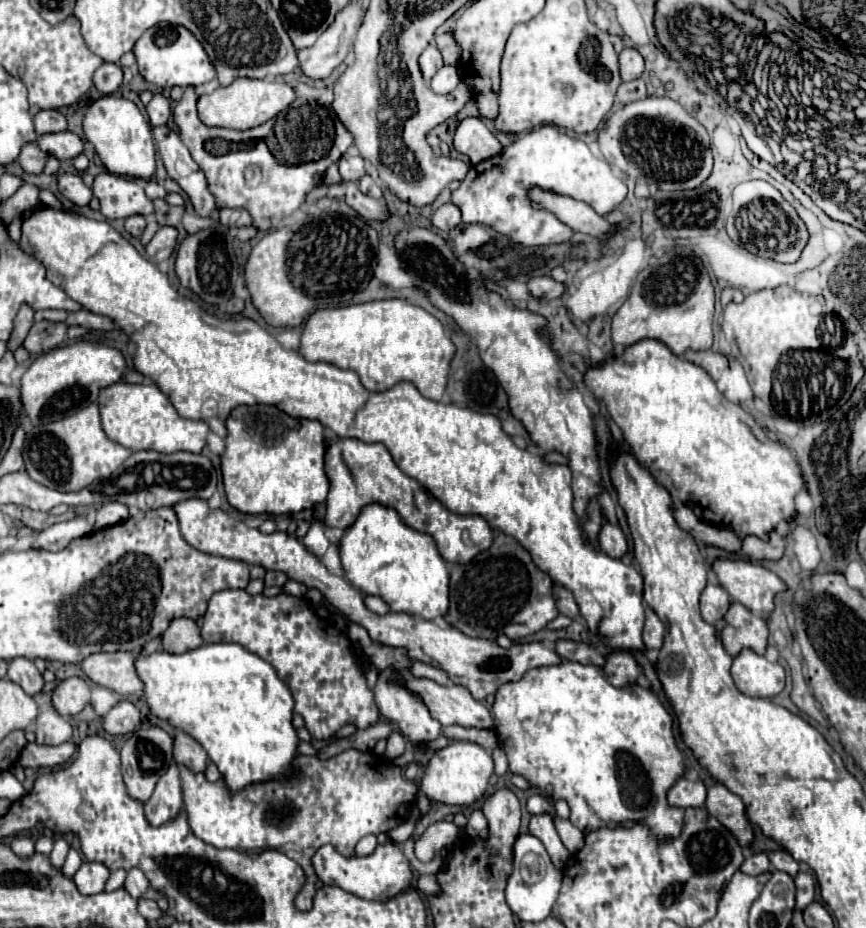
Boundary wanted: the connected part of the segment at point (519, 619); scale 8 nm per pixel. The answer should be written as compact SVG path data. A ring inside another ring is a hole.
M497 533L491 547L483 553L475 555L469 563L455 563L451 569L451 581L449 581L449 611L445 615L445 621L453 627L457 627L461 633L469 637L481 637L495 641L499 635L507 635L511 639L521 639L531 633L541 631L549 621L553 621L559 615L553 599L553 581L547 573L543 573L527 553L513 537Z

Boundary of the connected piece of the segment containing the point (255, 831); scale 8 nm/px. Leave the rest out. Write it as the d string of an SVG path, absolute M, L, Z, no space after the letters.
M347 749L337 757L321 761L317 757L297 755L293 765L297 767L299 775L269 779L263 783L247 785L245 789L231 793L223 779L211 783L205 779L203 773L191 773L187 767L181 767L181 785L183 785L183 805L189 815L189 827L201 841L217 847L217 849L235 849L243 853L259 853L267 849L277 849L291 859L295 859L307 877L305 887L295 899L299 911L309 911L313 905L317 875L311 865L311 857L323 845L333 845L341 855L355 857L355 845L365 835L379 835L389 833L399 823L405 823L409 817L411 803L415 803L415 795L419 787L413 781L403 777L401 767L393 761L385 759L383 755L375 755L373 751L357 751Z

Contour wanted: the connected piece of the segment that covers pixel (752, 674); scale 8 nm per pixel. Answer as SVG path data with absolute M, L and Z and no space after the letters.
M743 649L731 667L737 689L749 697L775 697L785 687L785 671L779 663L767 661L751 649Z

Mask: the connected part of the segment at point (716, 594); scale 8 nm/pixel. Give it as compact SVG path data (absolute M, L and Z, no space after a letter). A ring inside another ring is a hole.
M707 585L705 591L701 593L701 615L711 625L727 613L729 605L731 605L731 597L719 585Z

